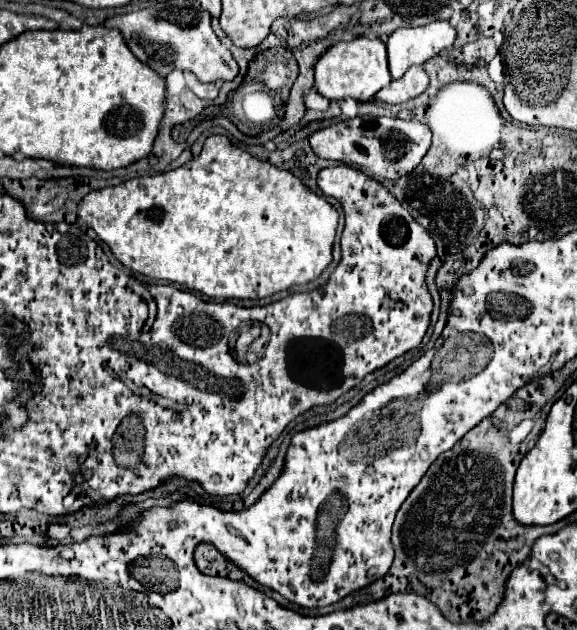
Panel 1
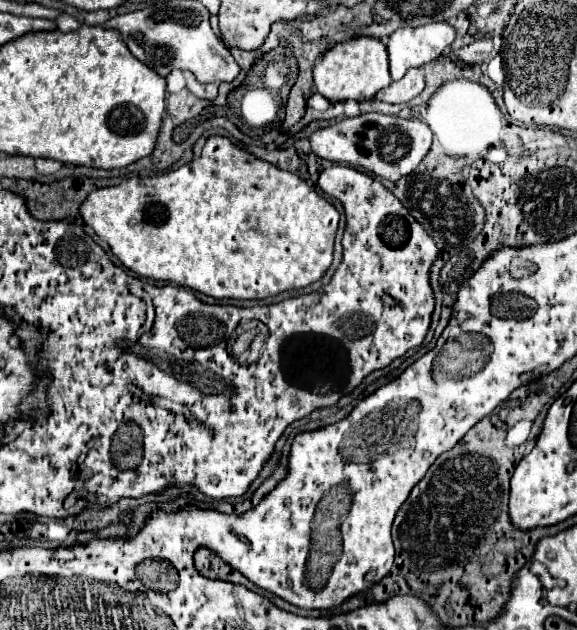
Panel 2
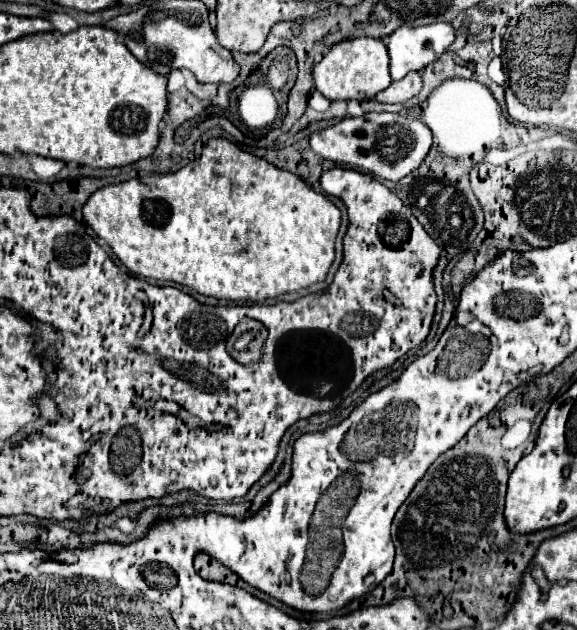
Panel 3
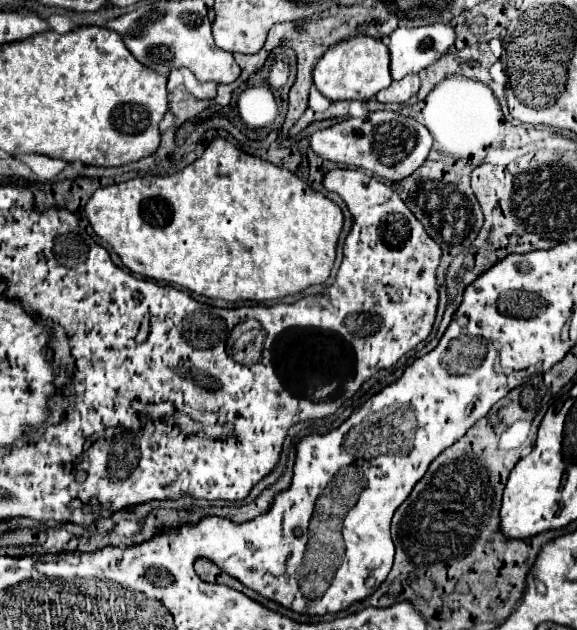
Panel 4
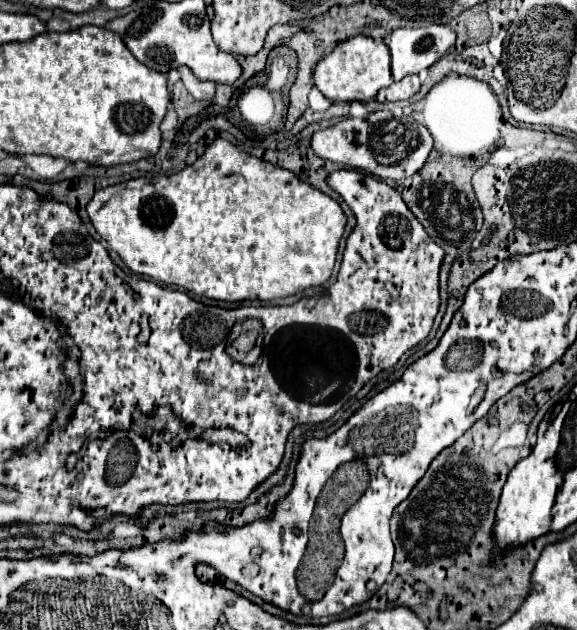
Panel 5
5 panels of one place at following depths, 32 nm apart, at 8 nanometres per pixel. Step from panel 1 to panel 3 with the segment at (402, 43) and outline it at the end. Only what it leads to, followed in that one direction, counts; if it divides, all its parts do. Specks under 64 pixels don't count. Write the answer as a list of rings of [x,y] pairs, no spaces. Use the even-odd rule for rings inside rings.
[[[436,22],[420,28],[398,28],[394,34],[390,34],[388,40],[388,52],[390,52],[390,74],[392,80],[402,80],[412,70],[422,70],[430,62],[436,62],[454,42],[454,28],[446,22]]]

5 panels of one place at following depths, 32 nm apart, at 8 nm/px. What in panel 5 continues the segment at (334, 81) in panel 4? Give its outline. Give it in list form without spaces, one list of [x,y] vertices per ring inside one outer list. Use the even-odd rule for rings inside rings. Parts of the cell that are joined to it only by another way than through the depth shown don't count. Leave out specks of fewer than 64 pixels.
[[[354,36],[348,38],[336,48],[324,56],[316,70],[314,70],[314,84],[316,88],[332,102],[354,102],[354,100],[368,100],[378,94],[378,90],[388,88],[392,84],[392,74],[390,74],[390,50],[384,42],[376,44],[370,36]]]

